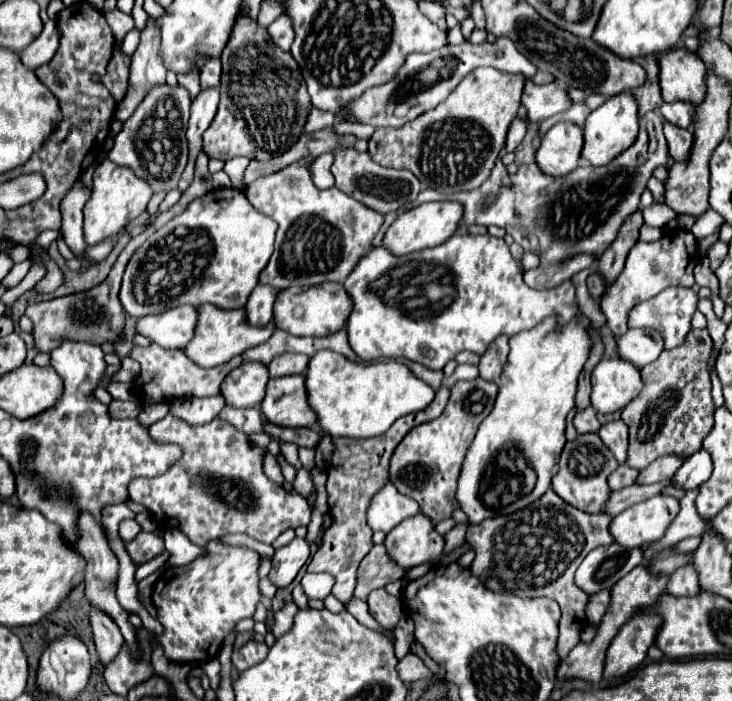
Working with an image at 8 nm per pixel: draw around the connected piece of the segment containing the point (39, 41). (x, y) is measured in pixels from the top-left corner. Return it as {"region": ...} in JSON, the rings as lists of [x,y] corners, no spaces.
{"region":[[[47,21],[41,35],[19,55],[21,63],[29,69],[37,69],[45,63],[49,63],[57,51],[59,45],[59,33],[55,27],[55,21]]]}

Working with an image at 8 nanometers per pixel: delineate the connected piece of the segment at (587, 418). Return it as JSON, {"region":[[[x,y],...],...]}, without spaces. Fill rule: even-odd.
{"region":[[[591,405],[575,413],[573,425],[575,425],[575,429],[577,429],[579,435],[581,435],[581,433],[595,433],[595,431],[599,431],[599,427],[601,427],[599,421],[597,421],[595,409],[593,409]]]}

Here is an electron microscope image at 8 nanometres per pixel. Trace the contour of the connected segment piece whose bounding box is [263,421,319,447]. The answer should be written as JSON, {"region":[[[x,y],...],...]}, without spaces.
{"region":[[[263,421],[263,429],[265,429],[265,433],[269,437],[291,441],[291,443],[295,443],[299,447],[317,447],[317,441],[319,441],[319,433],[315,429],[307,429],[307,427],[287,429],[287,427],[279,427],[279,425]]]}

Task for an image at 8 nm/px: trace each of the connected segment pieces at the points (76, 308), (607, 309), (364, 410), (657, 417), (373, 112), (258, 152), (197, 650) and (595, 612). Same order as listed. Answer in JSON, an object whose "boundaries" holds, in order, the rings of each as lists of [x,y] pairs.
{"boundaries":[[[[149,233],[137,235],[129,241],[129,245],[123,249],[119,255],[117,263],[113,265],[109,277],[99,283],[97,287],[81,293],[71,293],[63,295],[51,301],[43,303],[33,303],[27,307],[27,317],[33,321],[33,341],[35,349],[39,353],[51,353],[57,349],[63,341],[85,341],[85,343],[119,343],[123,339],[123,327],[125,327],[125,309],[119,305],[119,287],[121,287],[121,277],[125,271],[125,265],[129,257],[135,253],[135,249],[149,237]]],[[[691,231],[663,235],[659,241],[653,241],[653,243],[637,241],[633,245],[627,257],[625,269],[601,299],[601,311],[607,317],[607,327],[615,333],[615,337],[621,337],[627,331],[627,315],[637,303],[643,303],[655,297],[655,293],[661,293],[669,285],[691,287],[695,283],[693,281],[695,253],[697,253],[697,239],[693,237]]],[[[321,349],[311,357],[307,369],[307,393],[309,405],[317,413],[317,423],[327,435],[363,438],[385,433],[399,417],[423,411],[435,397],[435,391],[417,379],[403,363],[355,363],[329,349]]],[[[693,329],[681,347],[663,351],[657,361],[641,369],[645,387],[621,411],[621,419],[629,427],[629,467],[643,471],[651,461],[663,455],[687,459],[701,449],[703,439],[713,429],[715,411],[711,401],[711,377],[707,371],[709,351],[709,333],[705,329]]],[[[497,37],[493,45],[487,41],[481,45],[473,45],[473,43],[445,45],[429,53],[411,53],[403,69],[399,69],[399,73],[391,81],[371,87],[367,89],[367,93],[363,93],[363,97],[349,101],[347,105],[343,105],[343,113],[347,117],[353,117],[353,121],[361,125],[397,129],[407,121],[413,121],[421,113],[439,105],[477,67],[495,67],[503,73],[515,73],[523,77],[533,77],[537,71],[535,65],[527,61],[527,57],[521,55],[515,49],[513,41],[509,41],[507,37]]],[[[239,15],[221,63],[221,103],[211,127],[203,135],[203,151],[211,159],[223,161],[237,155],[269,161],[283,155],[301,137],[307,115],[313,109],[297,61],[291,53],[275,47],[267,29],[255,19]]],[[[217,539],[205,545],[207,555],[195,559],[193,563],[185,567],[171,567],[165,571],[165,585],[163,579],[157,581],[153,589],[153,605],[157,607],[159,621],[165,627],[165,633],[159,639],[163,645],[165,657],[175,663],[203,663],[209,659],[215,659],[221,647],[223,637],[245,617],[253,617],[255,607],[261,599],[259,593],[259,577],[257,577],[257,567],[259,567],[259,553],[245,549],[245,547],[229,547],[221,545]]],[[[607,591],[591,595],[589,603],[587,603],[587,621],[589,623],[599,623],[601,617],[605,615],[607,607],[609,607],[609,593]]]]}

